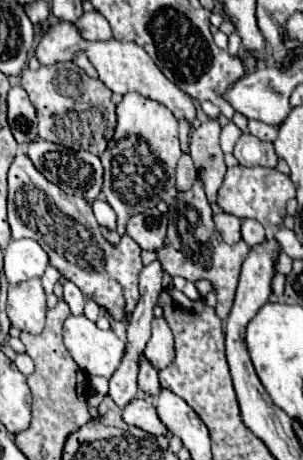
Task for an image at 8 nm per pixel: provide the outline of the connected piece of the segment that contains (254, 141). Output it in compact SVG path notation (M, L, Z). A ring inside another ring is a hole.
M243 134L235 144L233 156L241 166L267 166L277 168L277 154L271 142L263 142L251 134Z

